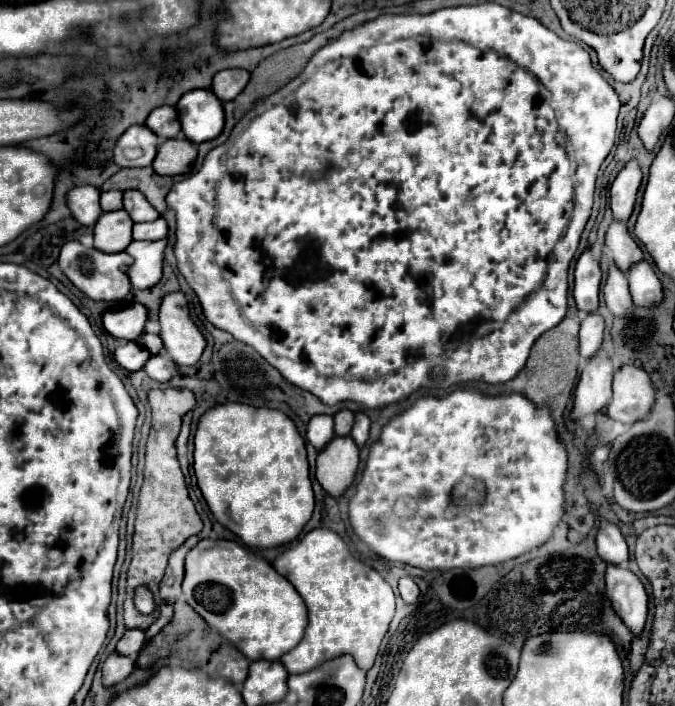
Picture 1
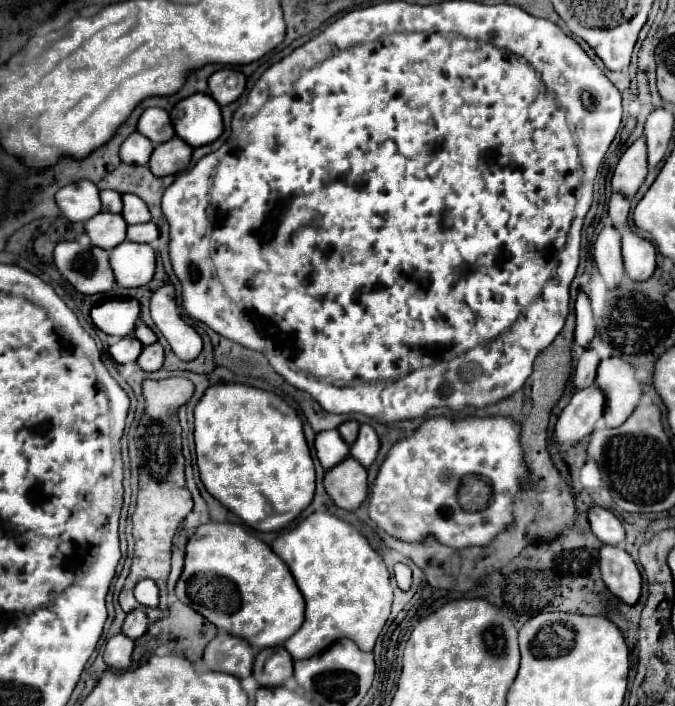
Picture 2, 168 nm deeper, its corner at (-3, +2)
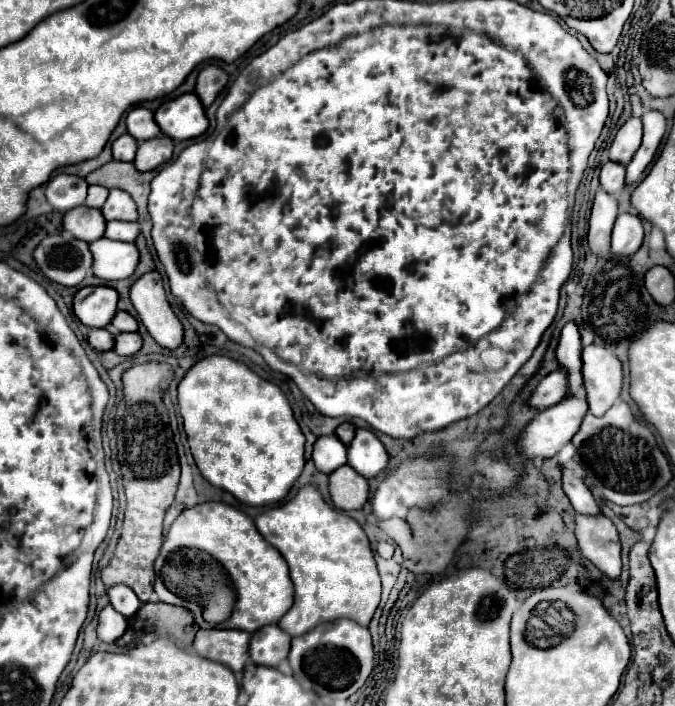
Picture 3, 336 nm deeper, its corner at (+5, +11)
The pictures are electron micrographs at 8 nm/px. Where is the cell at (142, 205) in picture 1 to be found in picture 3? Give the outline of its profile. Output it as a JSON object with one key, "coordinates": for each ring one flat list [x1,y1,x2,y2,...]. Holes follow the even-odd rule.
{"coordinates":[[110,190,108,200,100,208,100,212,106,216,106,220,124,220,124,222,136,222,138,220,134,200,122,190]]}

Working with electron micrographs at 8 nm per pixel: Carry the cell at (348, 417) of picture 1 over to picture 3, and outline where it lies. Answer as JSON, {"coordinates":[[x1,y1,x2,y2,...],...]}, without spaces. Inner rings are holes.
{"coordinates":[[342,424,342,426,338,426,338,430,336,430,336,436,348,446,352,440,354,440,354,434,356,434,356,428,354,428,354,424]]}

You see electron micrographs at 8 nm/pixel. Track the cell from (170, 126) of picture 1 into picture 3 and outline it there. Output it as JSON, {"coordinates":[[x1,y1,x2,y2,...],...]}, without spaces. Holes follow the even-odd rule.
{"coordinates":[[148,108,130,110,130,114,126,116,126,126,128,126,128,134,134,136,138,142,160,136,160,128,154,122,154,114]]}

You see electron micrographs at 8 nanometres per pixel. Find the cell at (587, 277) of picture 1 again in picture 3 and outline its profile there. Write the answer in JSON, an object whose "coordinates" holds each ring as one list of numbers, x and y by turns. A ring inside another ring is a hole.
{"coordinates":[[574,322,566,324,560,336,560,344,556,348,556,360,560,364,560,368,566,372,568,376,568,394,566,396,576,396,582,394,582,364,580,364,580,334]]}

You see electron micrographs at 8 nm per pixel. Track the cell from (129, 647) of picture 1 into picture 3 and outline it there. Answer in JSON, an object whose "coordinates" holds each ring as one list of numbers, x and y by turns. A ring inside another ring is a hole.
{"coordinates":[[116,584,108,588,108,598,110,598,110,604,116,608,116,612,120,612,126,618,134,616,136,610,140,608,140,600,134,596,134,590,124,584]]}

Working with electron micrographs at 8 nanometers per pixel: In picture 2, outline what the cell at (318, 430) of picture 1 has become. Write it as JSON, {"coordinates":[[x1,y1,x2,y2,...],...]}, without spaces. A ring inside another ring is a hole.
{"coordinates":[[336,429,316,433,314,447,316,447,316,455,318,455,324,469,330,469,332,465,338,465,350,453,350,447,344,443,344,439,340,437,340,433]]}

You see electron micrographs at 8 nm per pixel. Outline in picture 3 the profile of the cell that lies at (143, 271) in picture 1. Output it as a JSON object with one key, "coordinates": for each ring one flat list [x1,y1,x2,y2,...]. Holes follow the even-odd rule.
{"coordinates":[[108,238,94,240,90,244,90,252,94,258,92,272,102,280,122,280,132,276,140,258,134,244]]}

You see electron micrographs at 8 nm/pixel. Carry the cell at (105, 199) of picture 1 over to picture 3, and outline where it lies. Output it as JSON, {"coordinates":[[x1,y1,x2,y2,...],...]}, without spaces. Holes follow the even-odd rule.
{"coordinates":[[88,186,88,198,86,198,86,206,90,208,102,208,102,204,108,198,108,188,104,186]]}

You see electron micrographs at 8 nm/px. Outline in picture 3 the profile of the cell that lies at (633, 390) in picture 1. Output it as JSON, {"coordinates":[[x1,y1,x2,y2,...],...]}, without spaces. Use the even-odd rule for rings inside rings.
{"coordinates":[[592,344,582,348,582,376,590,394,590,412,602,416,620,396,622,364,604,346]]}

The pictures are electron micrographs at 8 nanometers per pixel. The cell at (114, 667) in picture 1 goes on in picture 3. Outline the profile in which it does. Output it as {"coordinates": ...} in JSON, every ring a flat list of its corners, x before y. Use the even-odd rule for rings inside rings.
{"coordinates":[[110,604,102,608,98,618,98,638,102,642,108,642,108,644,116,642,126,628,128,628,128,620,122,614,118,614]]}

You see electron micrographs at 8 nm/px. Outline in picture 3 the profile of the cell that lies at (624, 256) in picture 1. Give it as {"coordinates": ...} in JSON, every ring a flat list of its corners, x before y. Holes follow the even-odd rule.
{"coordinates":[[606,162,602,166,602,172,600,172,600,186,610,192,610,194,616,194,618,190,624,188,624,176,626,176,626,168,622,164,616,164,616,162]]}

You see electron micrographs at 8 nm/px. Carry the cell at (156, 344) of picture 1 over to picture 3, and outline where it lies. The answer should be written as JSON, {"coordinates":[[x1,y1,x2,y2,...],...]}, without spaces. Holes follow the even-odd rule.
{"coordinates":[[116,312,116,316,112,318,110,328,118,330,118,332,136,332,138,330,138,322,128,312]]}

